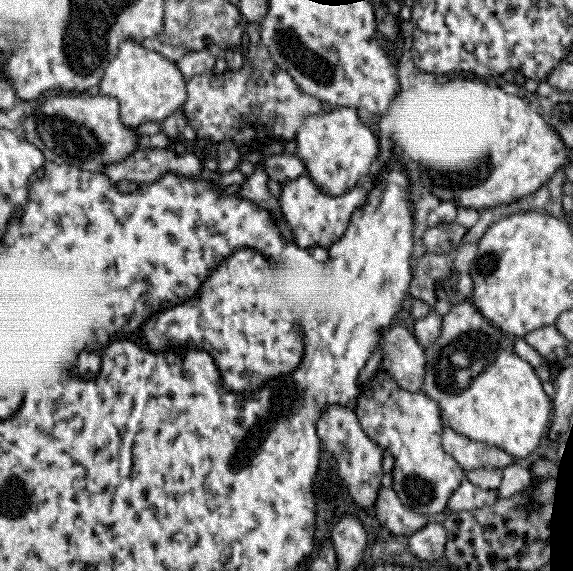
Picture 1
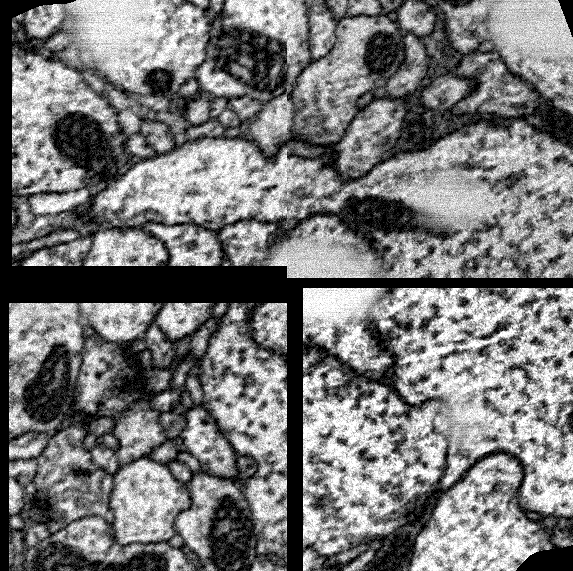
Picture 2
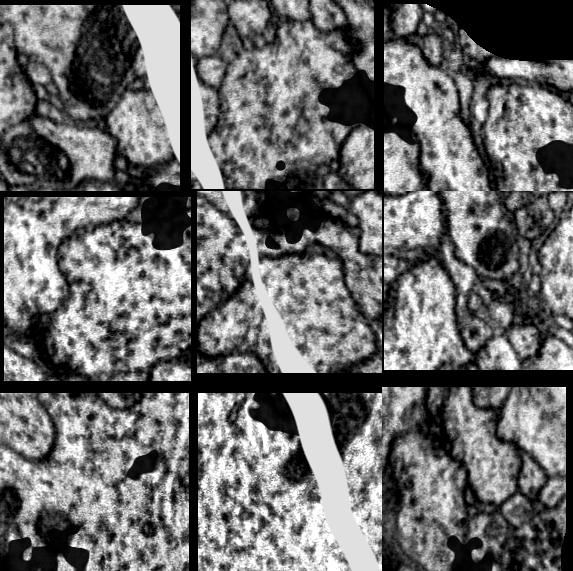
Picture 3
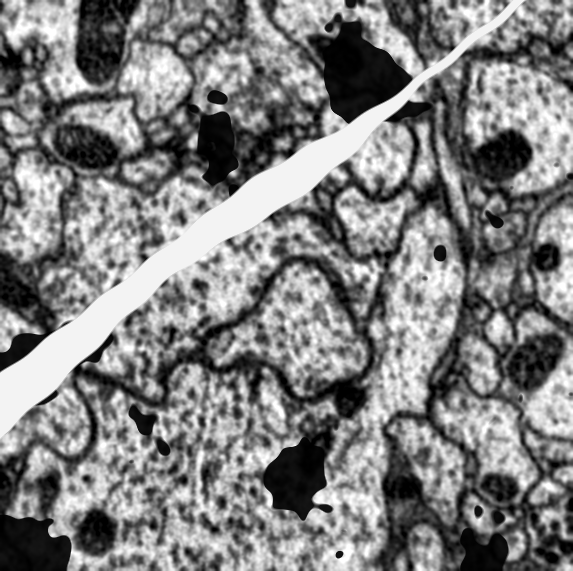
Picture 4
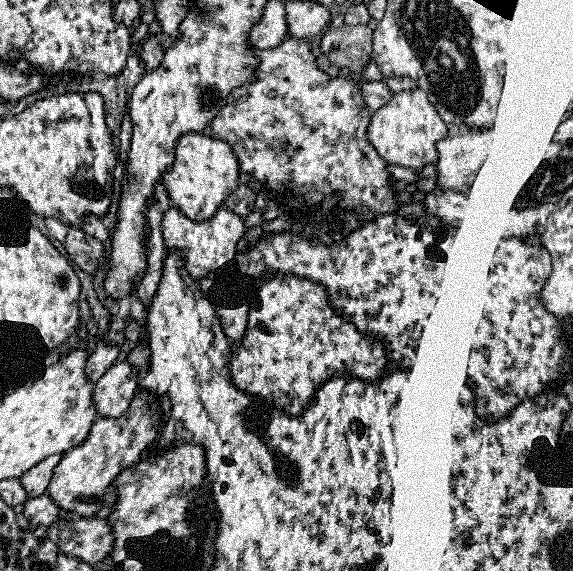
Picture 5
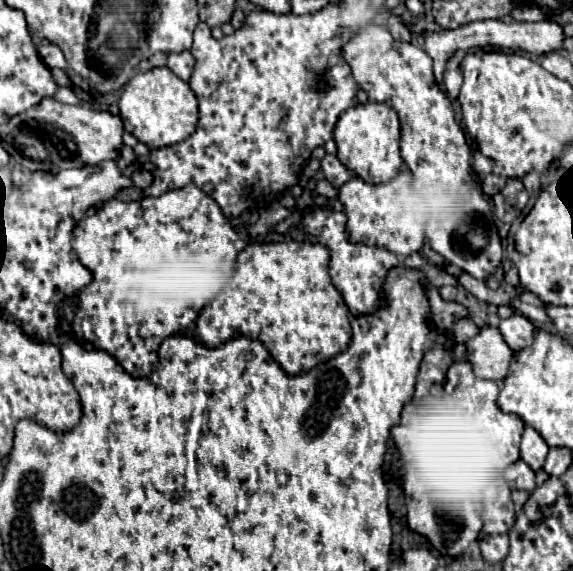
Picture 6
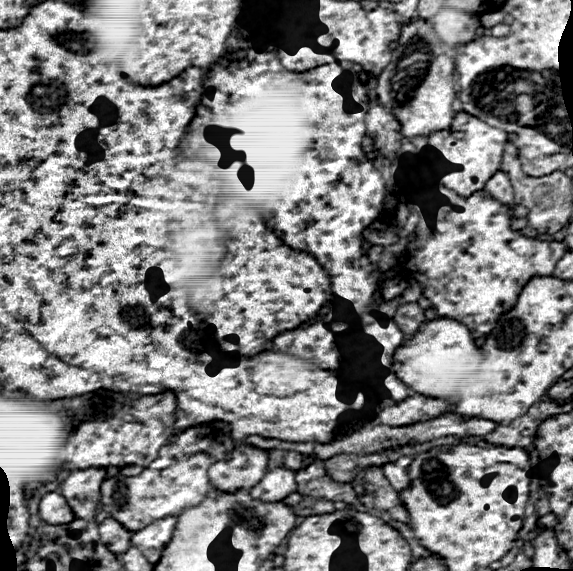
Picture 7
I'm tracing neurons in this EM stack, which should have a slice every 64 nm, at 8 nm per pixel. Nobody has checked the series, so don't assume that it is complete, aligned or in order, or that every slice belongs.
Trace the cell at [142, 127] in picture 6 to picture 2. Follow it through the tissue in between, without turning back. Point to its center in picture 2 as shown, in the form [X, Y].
[146, 499]

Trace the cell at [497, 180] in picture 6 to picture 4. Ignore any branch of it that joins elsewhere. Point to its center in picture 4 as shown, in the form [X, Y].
[498, 204]

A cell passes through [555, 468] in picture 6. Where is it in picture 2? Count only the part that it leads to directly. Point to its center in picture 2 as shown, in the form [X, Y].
[338, 0]

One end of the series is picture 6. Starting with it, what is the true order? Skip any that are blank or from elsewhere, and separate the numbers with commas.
6, 3, 5, 7, 4, 1, 2

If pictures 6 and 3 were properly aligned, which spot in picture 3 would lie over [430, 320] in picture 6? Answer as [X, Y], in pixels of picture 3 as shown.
[450, 330]

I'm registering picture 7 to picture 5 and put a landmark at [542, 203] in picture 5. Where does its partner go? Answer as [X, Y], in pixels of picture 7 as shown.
[390, 64]

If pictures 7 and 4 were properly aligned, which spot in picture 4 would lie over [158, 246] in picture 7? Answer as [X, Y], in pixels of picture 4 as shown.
[248, 423]

